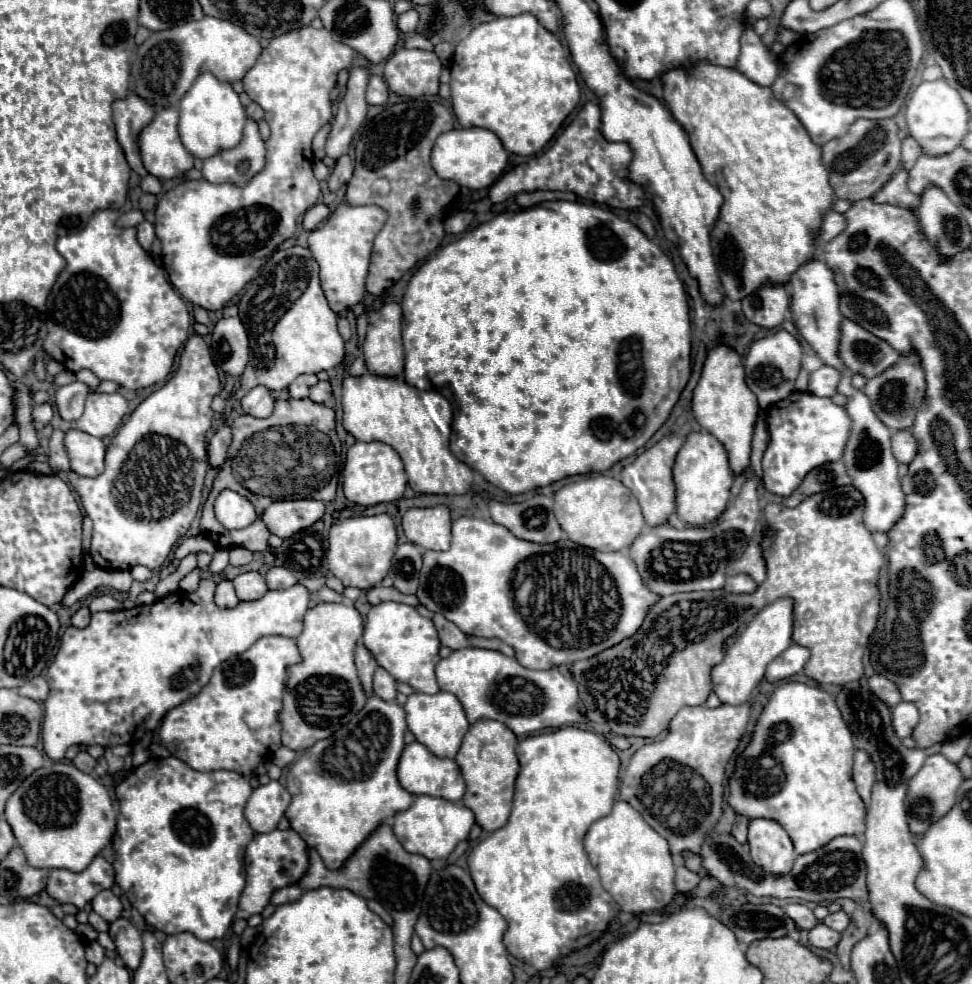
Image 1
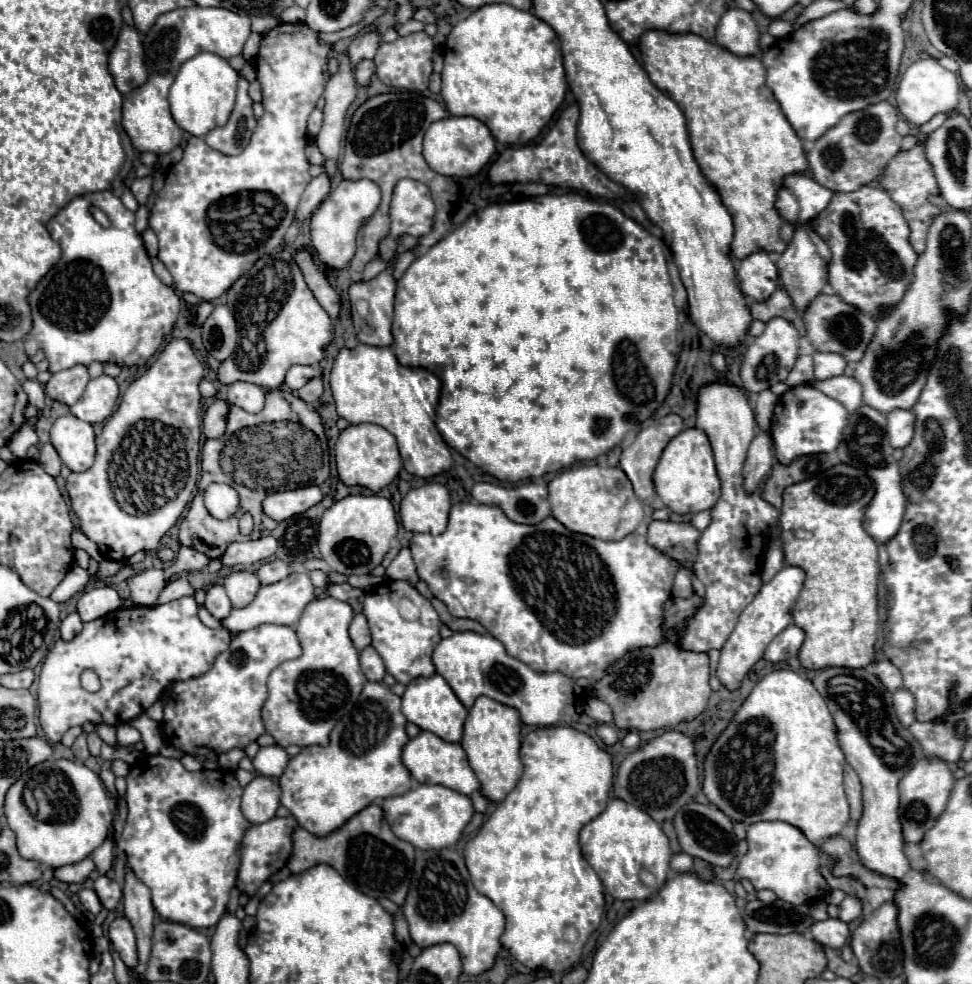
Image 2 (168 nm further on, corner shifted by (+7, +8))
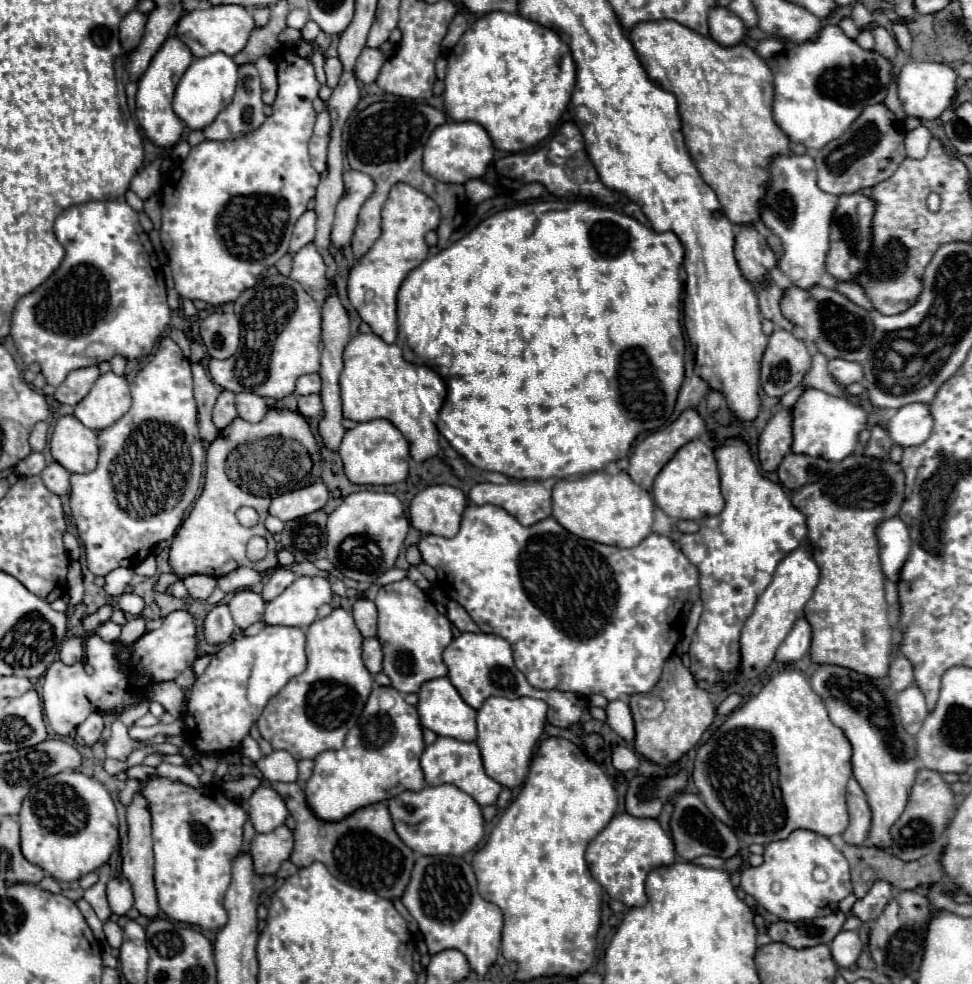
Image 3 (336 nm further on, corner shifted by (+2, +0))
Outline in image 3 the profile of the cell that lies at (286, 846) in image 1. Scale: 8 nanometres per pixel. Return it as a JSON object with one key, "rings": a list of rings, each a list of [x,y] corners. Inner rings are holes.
{"rings":[[[287,825],[277,827],[271,833],[257,833],[251,841],[253,869],[259,877],[271,877],[277,873],[283,861],[289,859],[293,849],[293,831]]]}

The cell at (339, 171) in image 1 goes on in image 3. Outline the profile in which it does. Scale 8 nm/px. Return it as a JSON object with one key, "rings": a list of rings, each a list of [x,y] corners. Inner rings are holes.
{"rings":[[[313,209],[305,211],[301,215],[301,219],[297,219],[293,239],[289,245],[289,253],[297,253],[303,245],[307,245],[315,239],[315,223],[317,223],[317,213]]]}

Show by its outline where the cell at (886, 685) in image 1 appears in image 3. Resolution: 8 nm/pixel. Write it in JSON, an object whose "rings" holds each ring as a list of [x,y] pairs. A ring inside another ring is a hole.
{"rings":[[[897,657],[889,667],[887,679],[889,679],[889,685],[895,691],[903,691],[905,687],[911,687],[913,685],[913,667],[911,667],[911,663],[905,657]]]}

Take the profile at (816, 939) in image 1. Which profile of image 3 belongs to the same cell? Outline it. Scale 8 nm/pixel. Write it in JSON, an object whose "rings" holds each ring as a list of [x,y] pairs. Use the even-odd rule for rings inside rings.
{"rings":[[[839,931],[837,939],[829,943],[831,955],[839,967],[851,967],[855,965],[859,953],[861,953],[861,941],[857,931]]]}

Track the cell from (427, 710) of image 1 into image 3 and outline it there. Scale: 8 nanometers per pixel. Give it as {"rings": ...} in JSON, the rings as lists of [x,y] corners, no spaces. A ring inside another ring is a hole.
{"rings":[[[447,677],[431,679],[429,683],[421,685],[419,701],[417,701],[417,715],[419,715],[421,727],[431,729],[437,735],[453,737],[457,741],[475,741],[477,739],[477,727],[475,727],[477,711],[461,699],[461,695],[457,693],[457,689],[451,685],[451,681]]]}

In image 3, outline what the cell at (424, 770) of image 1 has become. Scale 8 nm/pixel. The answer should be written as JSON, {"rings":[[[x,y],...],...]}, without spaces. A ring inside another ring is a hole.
{"rings":[[[437,737],[435,743],[427,745],[423,755],[421,755],[421,769],[425,773],[425,783],[427,785],[437,785],[437,783],[453,783],[455,787],[461,787],[467,795],[473,795],[473,799],[483,807],[483,805],[493,805],[497,801],[497,795],[501,793],[501,785],[495,783],[491,777],[487,777],[479,747],[475,743],[463,743],[451,737]]]}

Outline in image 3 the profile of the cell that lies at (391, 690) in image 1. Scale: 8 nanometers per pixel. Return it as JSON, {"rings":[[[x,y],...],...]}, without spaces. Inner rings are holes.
{"rings":[[[373,637],[373,639],[365,639],[363,641],[363,661],[365,661],[365,667],[371,675],[377,675],[381,673],[383,669],[383,651],[381,651],[381,643]]]}

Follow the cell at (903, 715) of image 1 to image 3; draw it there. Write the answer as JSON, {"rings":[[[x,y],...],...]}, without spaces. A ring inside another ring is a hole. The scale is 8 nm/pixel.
{"rings":[[[907,687],[905,691],[897,693],[897,707],[899,715],[903,721],[903,727],[907,733],[917,735],[925,717],[927,717],[927,707],[925,707],[925,697],[919,691],[919,687]]]}

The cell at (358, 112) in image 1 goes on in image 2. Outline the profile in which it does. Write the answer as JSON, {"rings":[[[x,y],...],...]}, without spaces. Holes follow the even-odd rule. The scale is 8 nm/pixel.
{"rings":[[[370,29],[370,31],[366,31],[360,37],[356,37],[350,43],[348,55],[350,55],[352,63],[356,65],[360,59],[374,59],[374,55],[378,51],[378,45],[380,45],[380,35],[378,35],[376,29]]]}

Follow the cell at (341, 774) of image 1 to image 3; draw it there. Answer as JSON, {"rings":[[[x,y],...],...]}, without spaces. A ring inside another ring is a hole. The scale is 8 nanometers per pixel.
{"rings":[[[377,687],[371,691],[367,705],[359,717],[359,725],[355,725],[347,737],[345,745],[339,751],[323,751],[315,759],[315,767],[311,777],[305,781],[303,791],[305,799],[309,799],[309,807],[313,807],[313,815],[319,819],[345,819],[345,815],[353,815],[361,807],[369,807],[373,803],[381,803],[393,799],[401,791],[421,791],[425,787],[423,771],[419,767],[419,757],[425,749],[421,725],[417,719],[417,709],[405,703],[403,695],[393,687]]]}

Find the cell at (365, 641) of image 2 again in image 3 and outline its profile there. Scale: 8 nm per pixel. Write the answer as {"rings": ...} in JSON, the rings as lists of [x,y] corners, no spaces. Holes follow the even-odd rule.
{"rings":[[[357,599],[357,603],[353,605],[353,617],[355,617],[357,629],[365,639],[377,635],[377,609],[373,601]]]}

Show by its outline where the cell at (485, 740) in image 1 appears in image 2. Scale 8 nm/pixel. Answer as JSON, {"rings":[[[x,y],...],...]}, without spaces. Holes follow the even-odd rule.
{"rings":[[[484,695],[478,697],[474,707],[468,711],[468,719],[464,723],[464,739],[460,741],[460,745],[468,755],[470,767],[476,771],[480,779],[482,785],[480,791],[490,801],[502,801],[522,775],[522,761],[518,755],[522,743],[520,729],[522,729],[522,721],[518,709],[498,703],[490,697]]]}

